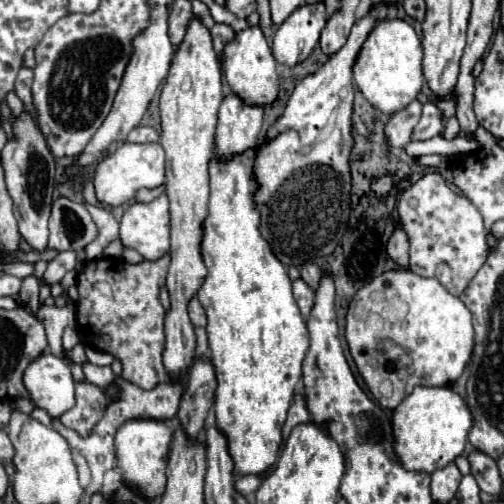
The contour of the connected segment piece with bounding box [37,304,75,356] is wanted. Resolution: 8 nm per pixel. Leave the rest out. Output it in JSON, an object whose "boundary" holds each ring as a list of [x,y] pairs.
{"boundary":[[[67,304],[63,308],[41,308],[37,312],[37,318],[45,326],[47,340],[49,340],[49,352],[55,356],[63,356],[61,336],[67,326],[75,326],[75,306]]]}

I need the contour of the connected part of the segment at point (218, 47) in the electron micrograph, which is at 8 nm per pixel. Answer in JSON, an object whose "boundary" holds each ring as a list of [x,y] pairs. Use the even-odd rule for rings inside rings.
{"boundary":[[[215,24],[213,28],[211,28],[211,38],[213,38],[213,46],[215,46],[215,52],[221,56],[221,50],[223,50],[223,46],[231,40],[235,36],[235,32],[229,28],[229,26],[225,26],[225,24]]]}

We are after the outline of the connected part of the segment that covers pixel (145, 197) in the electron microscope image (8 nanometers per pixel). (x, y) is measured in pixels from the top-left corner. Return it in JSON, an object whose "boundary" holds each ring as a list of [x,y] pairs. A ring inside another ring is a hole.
{"boundary":[[[159,186],[159,188],[141,188],[135,198],[141,200],[141,202],[151,202],[153,198],[157,198],[163,192],[165,192],[165,186]]]}

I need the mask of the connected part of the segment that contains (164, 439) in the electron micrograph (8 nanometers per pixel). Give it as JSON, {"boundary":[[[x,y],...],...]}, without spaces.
{"boundary":[[[133,418],[123,422],[123,426],[117,430],[115,436],[115,448],[117,448],[117,466],[123,476],[123,480],[139,492],[143,492],[149,500],[153,500],[157,494],[163,492],[165,484],[165,466],[167,466],[167,448],[173,438],[173,430],[165,420],[155,418]]]}

